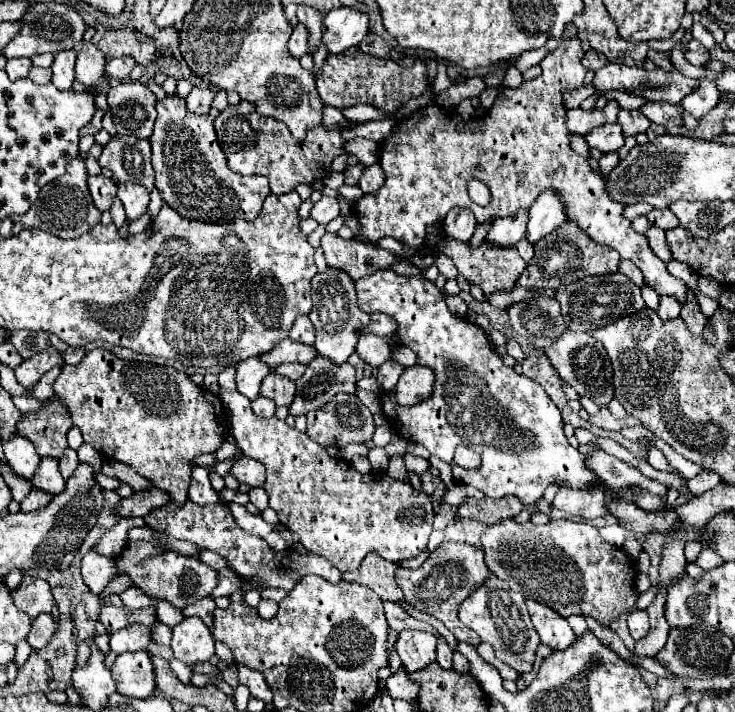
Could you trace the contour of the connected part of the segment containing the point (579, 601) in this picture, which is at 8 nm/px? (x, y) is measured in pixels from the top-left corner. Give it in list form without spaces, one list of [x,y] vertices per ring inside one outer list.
[[[506,519],[490,525],[482,535],[482,543],[486,565],[498,579],[506,581],[512,591],[554,609],[562,617],[584,615],[610,625],[622,611],[632,609],[638,599],[632,557],[606,543],[592,525],[560,519],[536,527]]]

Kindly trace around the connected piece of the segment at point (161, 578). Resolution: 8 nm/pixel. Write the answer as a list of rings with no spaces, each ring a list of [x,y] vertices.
[[[126,541],[122,553],[114,559],[116,563],[116,577],[128,575],[132,585],[142,589],[144,595],[152,599],[162,599],[174,605],[176,609],[186,609],[190,603],[196,603],[198,599],[212,593],[212,589],[218,583],[218,573],[210,569],[208,565],[200,563],[196,557],[186,557],[176,551],[154,551],[154,545],[150,541]]]

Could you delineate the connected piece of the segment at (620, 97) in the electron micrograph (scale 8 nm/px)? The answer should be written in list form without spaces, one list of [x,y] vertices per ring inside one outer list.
[[[619,90],[606,91],[604,96],[608,100],[616,101],[621,109],[626,110],[639,109],[646,102],[646,99],[643,97],[634,96]]]

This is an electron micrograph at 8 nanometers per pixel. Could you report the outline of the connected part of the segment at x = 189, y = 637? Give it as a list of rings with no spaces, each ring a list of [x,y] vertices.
[[[188,617],[172,629],[170,649],[176,659],[184,661],[188,667],[194,667],[214,655],[214,639],[202,619]]]

